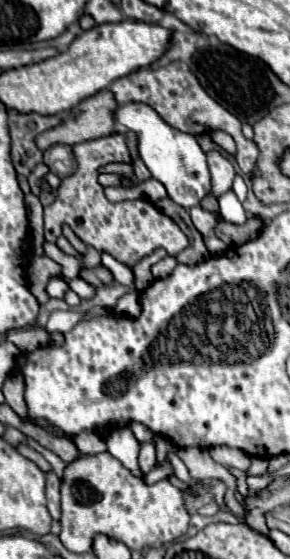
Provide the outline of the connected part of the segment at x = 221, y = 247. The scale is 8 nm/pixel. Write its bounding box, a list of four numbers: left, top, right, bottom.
[204,234,226,256]

